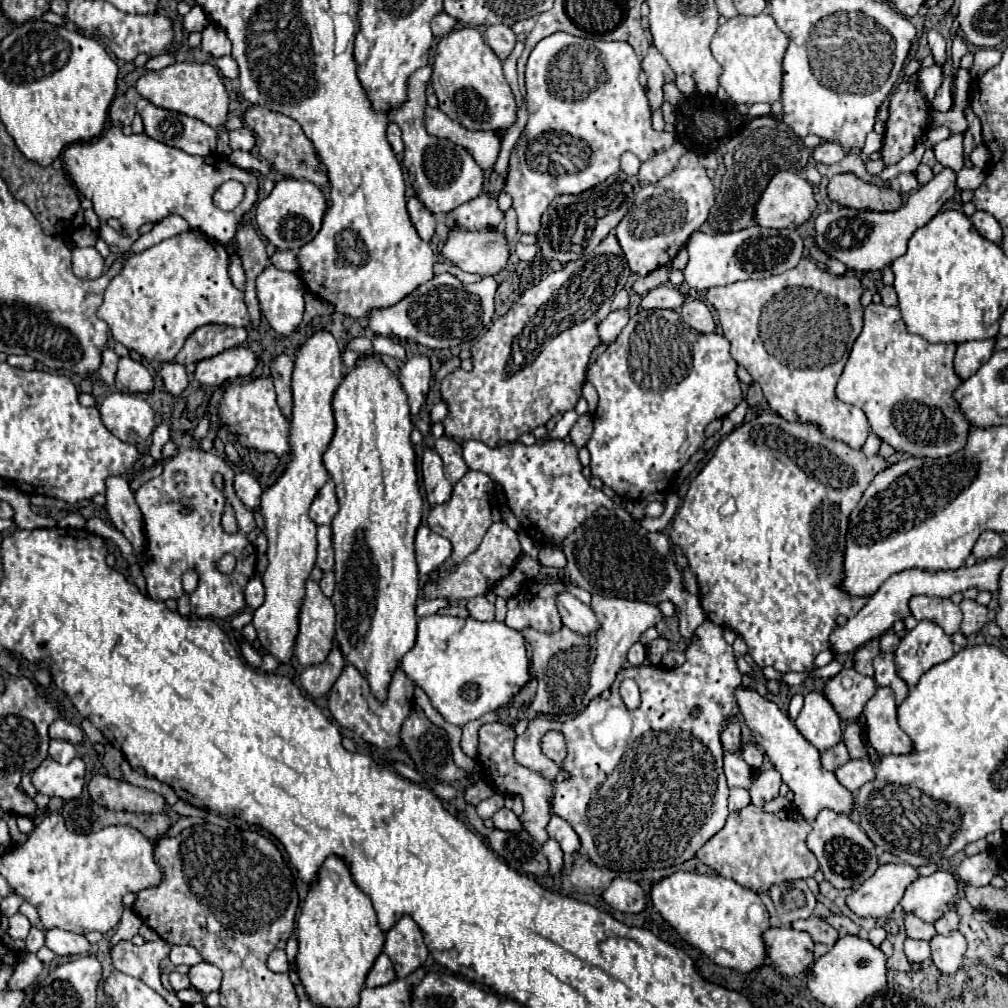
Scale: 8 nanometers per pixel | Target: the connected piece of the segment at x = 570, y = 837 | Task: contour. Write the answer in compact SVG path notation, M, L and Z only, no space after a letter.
M552 816L550 822L548 822L548 826L546 826L546 830L548 830L548 836L554 838L560 844L562 850L576 852L580 848L580 838L576 836L574 828L564 818Z

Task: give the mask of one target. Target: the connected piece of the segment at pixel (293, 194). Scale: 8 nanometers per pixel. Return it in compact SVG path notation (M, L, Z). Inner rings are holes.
M280 180L276 182L270 196L258 200L256 204L256 220L260 232L278 248L278 250L298 250L300 246L308 244L320 230L322 218L328 210L326 194L320 186L308 180Z

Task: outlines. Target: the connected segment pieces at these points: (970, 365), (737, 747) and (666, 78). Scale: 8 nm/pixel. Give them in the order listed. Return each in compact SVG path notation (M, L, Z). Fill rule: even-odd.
M986 338L986 340L970 340L970 342L962 342L958 344L958 352L954 358L954 366L956 372L966 380L970 378L984 362L988 362L988 358L992 356L996 346L996 338Z
M736 720L728 722L728 728L726 728L724 734L722 734L722 744L724 744L724 750L734 752L734 754L740 754L740 750L742 750L740 722L736 722Z
M650 44L648 54L642 60L642 70L648 76L646 94L648 94L650 106L652 106L652 110L656 110L664 102L664 98L662 98L662 86L664 86L664 82L672 82L674 80L674 72L670 70L670 66L666 64L666 60L662 58L662 54L656 50L654 44Z

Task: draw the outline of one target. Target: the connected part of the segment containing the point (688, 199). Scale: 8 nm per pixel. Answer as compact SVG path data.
M686 152L678 166L668 176L660 178L658 184L640 188L636 202L616 226L616 238L624 250L630 270L644 278L652 270L674 260L680 248L688 242L690 234L706 222L708 212L714 206L714 198L714 184L706 170L698 164L698 156L694 152Z

